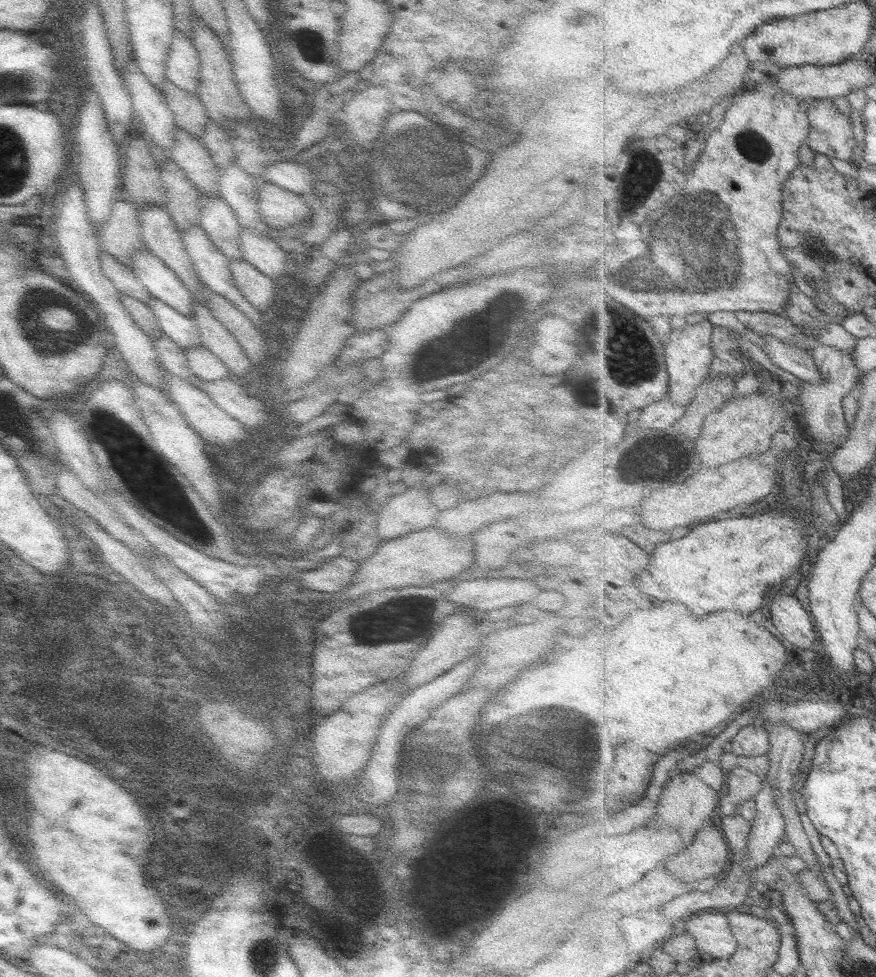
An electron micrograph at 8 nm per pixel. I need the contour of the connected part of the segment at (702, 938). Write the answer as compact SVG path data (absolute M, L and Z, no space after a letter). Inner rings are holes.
M702 912L693 915L687 924L687 933L697 940L701 950L716 959L730 958L738 952L739 940L726 913Z

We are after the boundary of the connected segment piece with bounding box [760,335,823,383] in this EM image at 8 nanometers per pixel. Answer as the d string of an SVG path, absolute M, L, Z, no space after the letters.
M764 335L763 338L764 344L760 348L769 354L773 364L805 382L819 383L823 381L821 368L813 353L804 348L790 346L775 336Z

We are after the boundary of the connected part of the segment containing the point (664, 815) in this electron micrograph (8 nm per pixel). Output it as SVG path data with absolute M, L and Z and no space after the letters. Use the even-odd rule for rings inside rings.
M695 771L676 772L662 795L656 824L672 824L676 830L682 830L686 844L692 844L703 828L712 824L711 817L720 811L723 797Z

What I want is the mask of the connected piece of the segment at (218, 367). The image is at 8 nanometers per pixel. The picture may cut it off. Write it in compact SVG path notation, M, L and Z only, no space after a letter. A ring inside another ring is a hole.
M204 345L195 346L192 350L186 349L185 356L190 360L190 368L197 378L203 382L214 382L230 376L230 372L222 360Z

